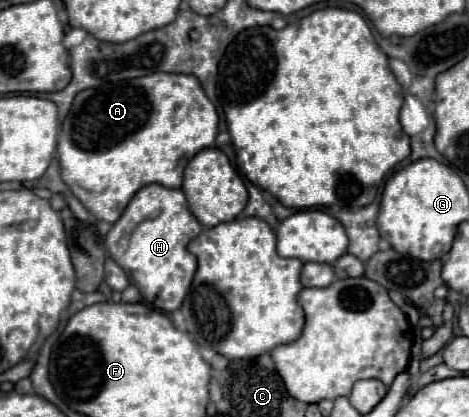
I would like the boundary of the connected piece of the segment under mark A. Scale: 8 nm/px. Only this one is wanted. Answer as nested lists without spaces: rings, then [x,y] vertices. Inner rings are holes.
[[[155,72],[119,84],[103,84],[99,88],[83,90],[75,96],[73,108],[59,132],[57,152],[61,178],[79,202],[97,216],[97,220],[113,224],[143,186],[163,184],[167,188],[181,188],[183,170],[189,158],[215,144],[217,124],[219,116],[213,102],[205,96],[201,82],[191,74]]]

